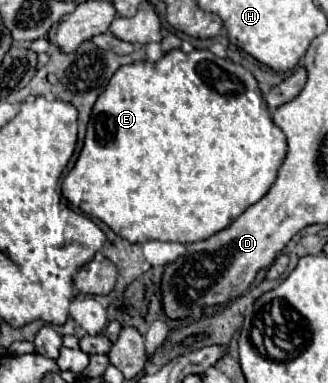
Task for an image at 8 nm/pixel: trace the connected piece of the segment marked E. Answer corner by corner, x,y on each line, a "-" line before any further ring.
173,49
173,51
165,53
163,59
159,59
157,63
141,61
141,63
123,65
109,79
109,85
105,87
105,91
101,93
101,97
97,97
97,103
93,105
93,117
87,125
85,145
83,145
73,169
65,175
63,185
61,185
61,193
73,207
81,209
85,215
101,219
119,237
123,237
131,243
143,243
145,261
153,267
159,267
159,265
169,265
177,257
181,257
181,253
185,253
183,245
209,239
211,235
227,229
233,219
237,219
247,207
257,203
269,191
269,187
275,183
277,171
279,171
285,155
287,155
285,135
281,133
281,129
277,129
277,125
273,125
271,113
261,97
257,81
245,67
233,63
231,59
219,59
207,49
193,49
191,53
183,53
181,49

